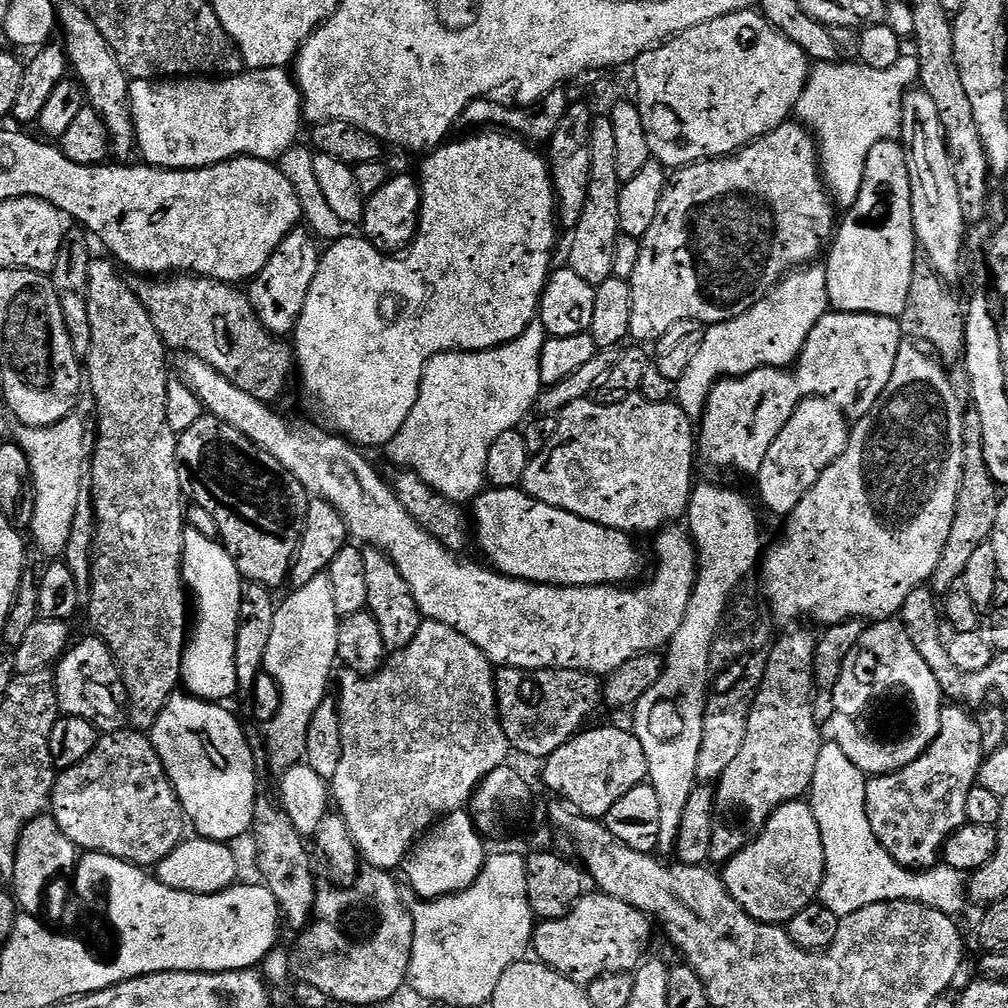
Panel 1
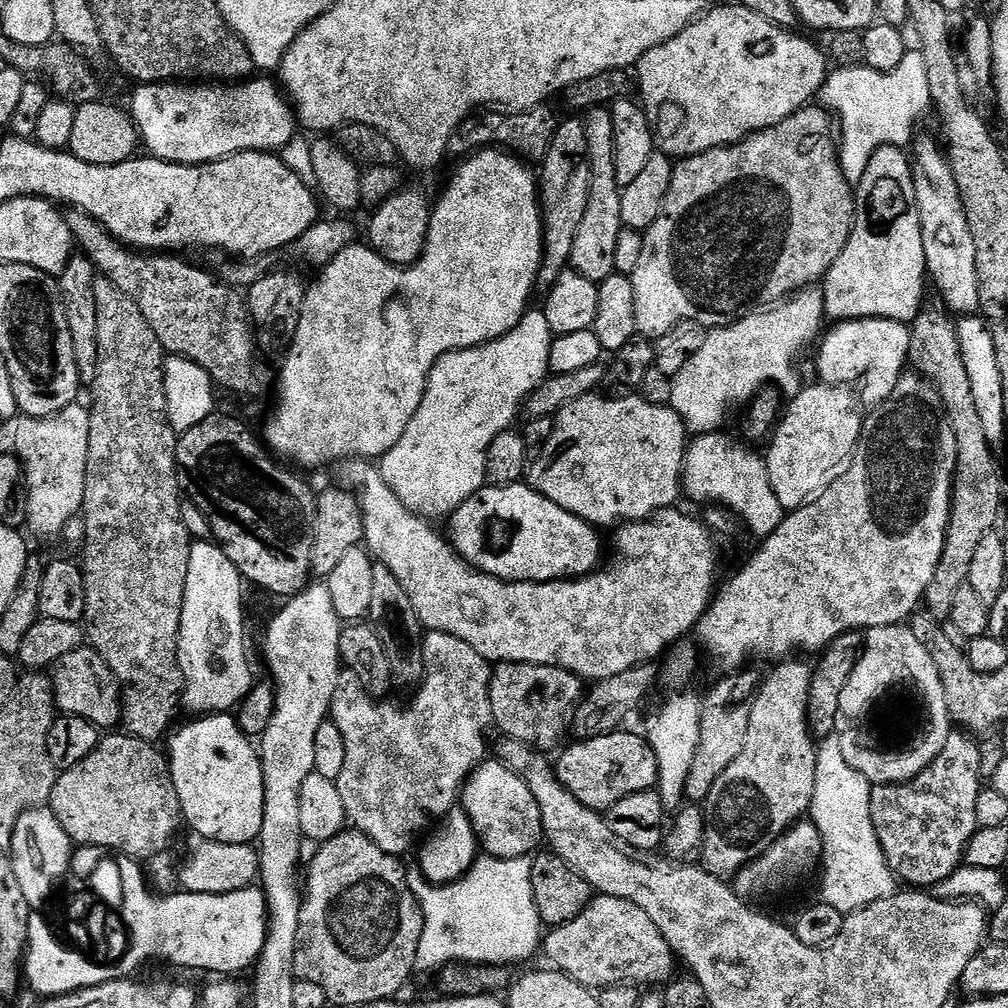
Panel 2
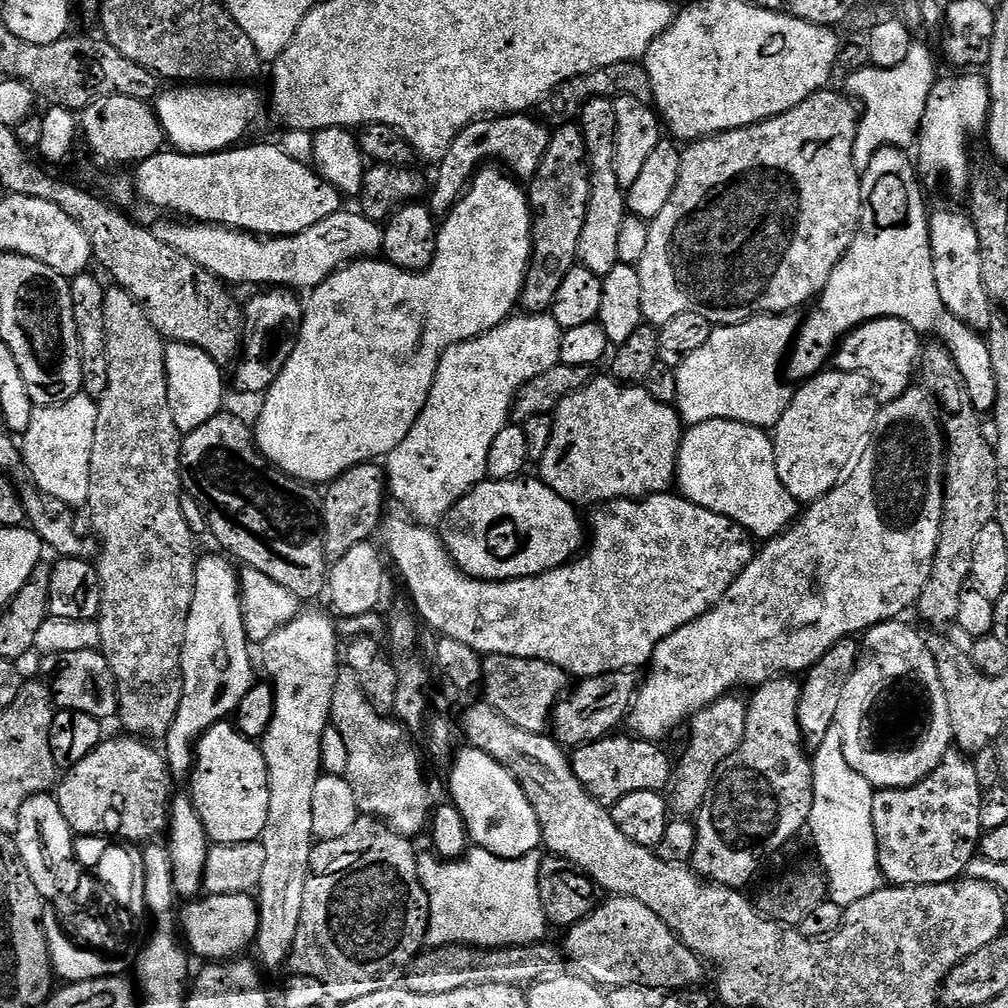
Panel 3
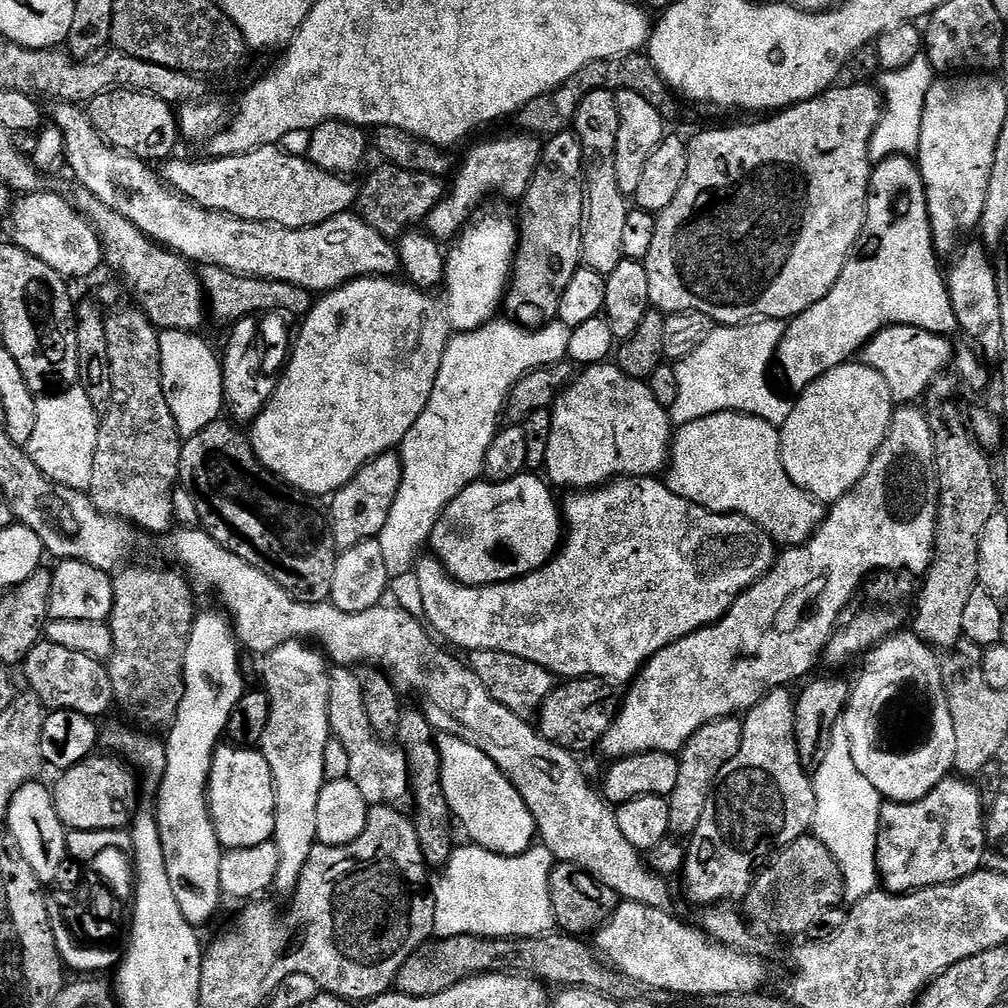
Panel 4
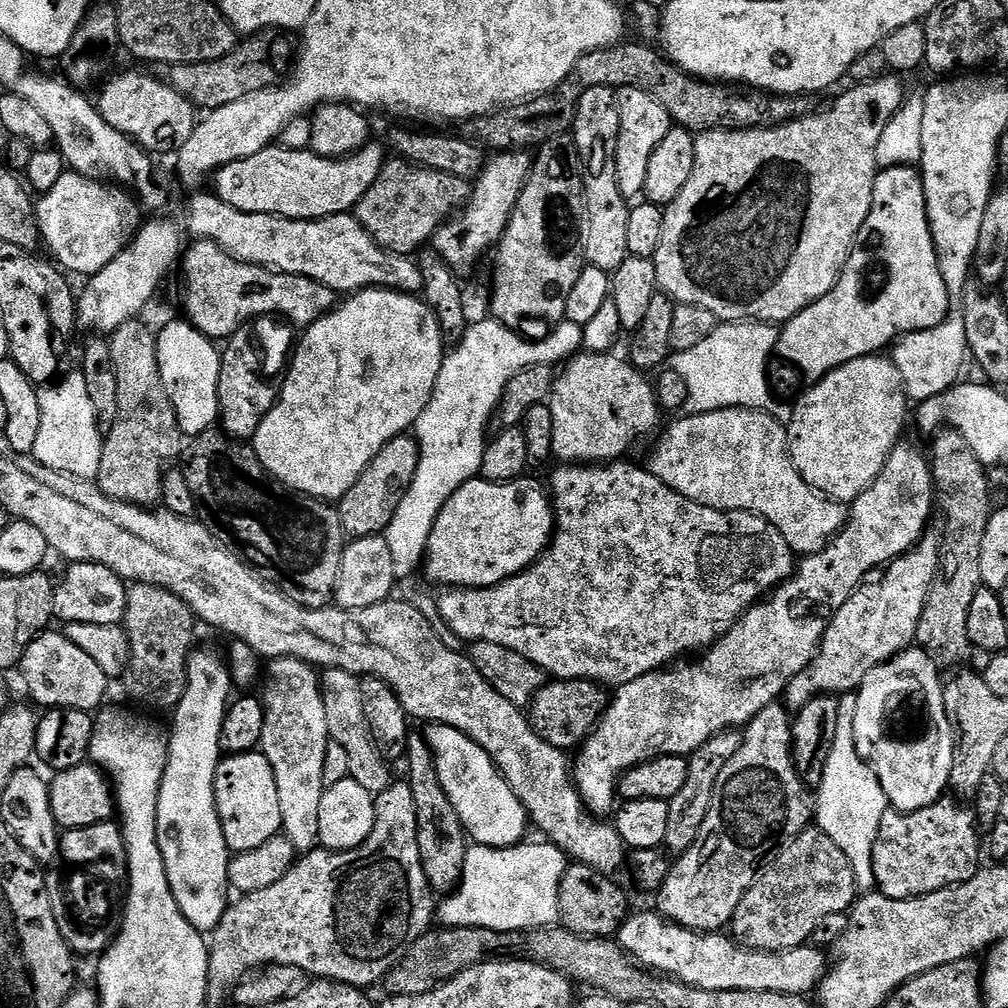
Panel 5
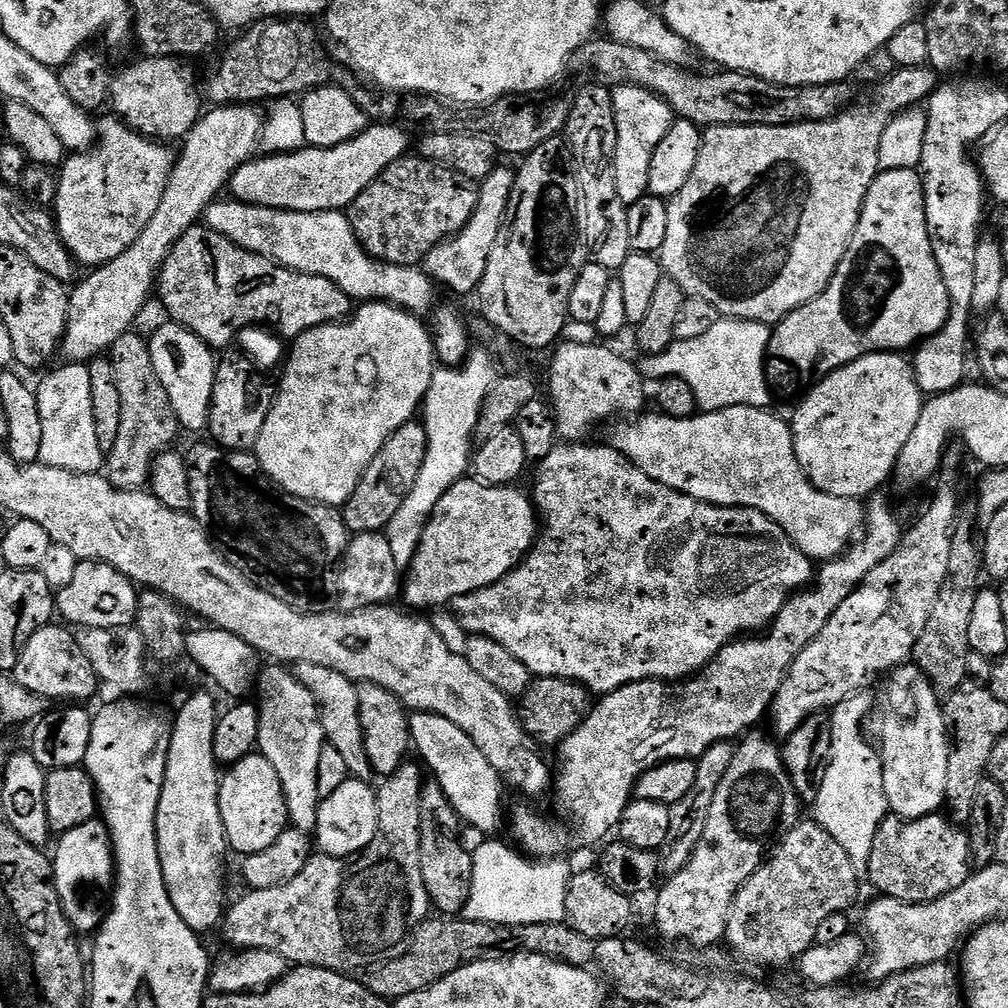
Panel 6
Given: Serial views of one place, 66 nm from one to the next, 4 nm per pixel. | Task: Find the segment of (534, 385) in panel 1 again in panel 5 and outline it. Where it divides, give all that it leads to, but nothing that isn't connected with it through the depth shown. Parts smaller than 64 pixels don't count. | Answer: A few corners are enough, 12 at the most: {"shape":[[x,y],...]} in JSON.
{"shape":[[469,323],[418,418],[420,461],[382,533],[394,574],[421,567],[446,502],[480,476],[502,394],[560,366],[584,329],[530,340]]}

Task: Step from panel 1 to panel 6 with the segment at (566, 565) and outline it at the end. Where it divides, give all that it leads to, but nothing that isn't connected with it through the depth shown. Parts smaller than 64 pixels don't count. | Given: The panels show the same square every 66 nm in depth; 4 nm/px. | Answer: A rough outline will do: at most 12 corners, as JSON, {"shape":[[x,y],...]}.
{"shape":[[527,491],[442,494],[402,580],[443,609],[516,569],[538,535]]}

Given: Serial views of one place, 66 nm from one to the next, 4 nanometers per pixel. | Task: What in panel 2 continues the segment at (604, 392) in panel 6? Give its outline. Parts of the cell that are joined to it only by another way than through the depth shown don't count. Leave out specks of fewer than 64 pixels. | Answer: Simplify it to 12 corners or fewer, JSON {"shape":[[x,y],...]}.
{"shape":[[639,394],[556,413],[528,487],[593,526],[682,496],[684,419]]}

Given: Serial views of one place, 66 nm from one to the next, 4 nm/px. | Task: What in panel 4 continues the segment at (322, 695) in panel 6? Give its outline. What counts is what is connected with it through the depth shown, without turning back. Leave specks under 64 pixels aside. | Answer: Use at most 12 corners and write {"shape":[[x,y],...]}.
{"shape":[[348,666],[330,672],[328,726],[374,804],[410,796],[407,758],[377,736]]}

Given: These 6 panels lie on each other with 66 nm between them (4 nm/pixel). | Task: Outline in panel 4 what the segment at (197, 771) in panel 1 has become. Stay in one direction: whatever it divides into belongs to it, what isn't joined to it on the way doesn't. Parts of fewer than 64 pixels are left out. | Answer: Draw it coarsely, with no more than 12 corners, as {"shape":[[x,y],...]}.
{"shape":[[252,746],[212,754],[208,809],[220,846],[267,844],[276,791]]}

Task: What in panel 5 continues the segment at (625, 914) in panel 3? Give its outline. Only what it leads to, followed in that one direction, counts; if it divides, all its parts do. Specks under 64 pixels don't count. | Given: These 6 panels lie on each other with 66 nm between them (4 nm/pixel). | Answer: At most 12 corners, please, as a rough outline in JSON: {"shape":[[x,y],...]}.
{"shape":[[633,911],[618,943],[641,968],[702,990],[804,996],[825,949],[755,952],[659,911]]}

